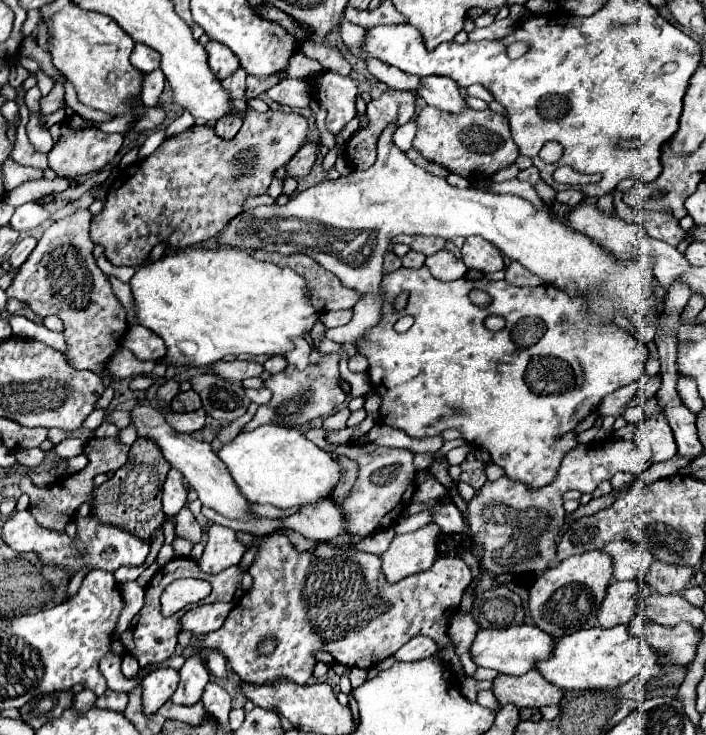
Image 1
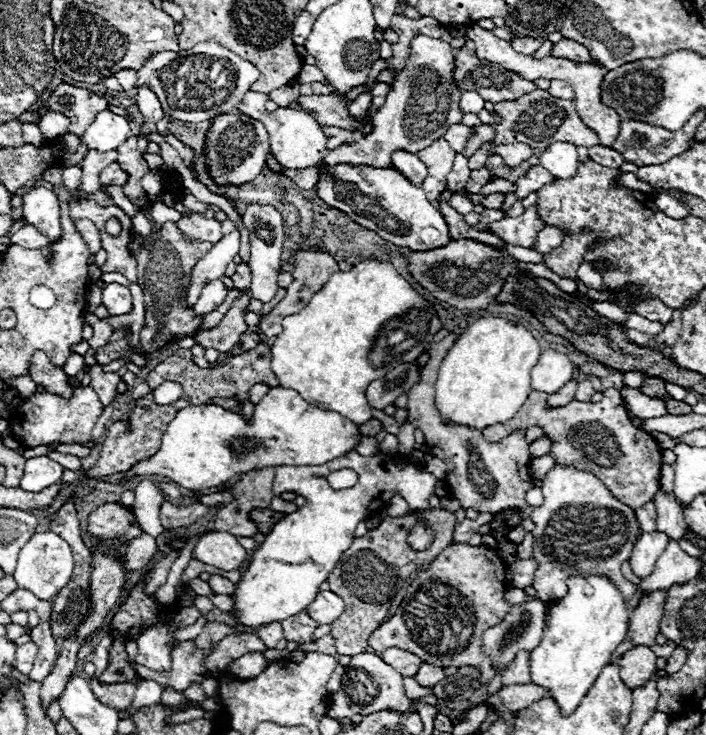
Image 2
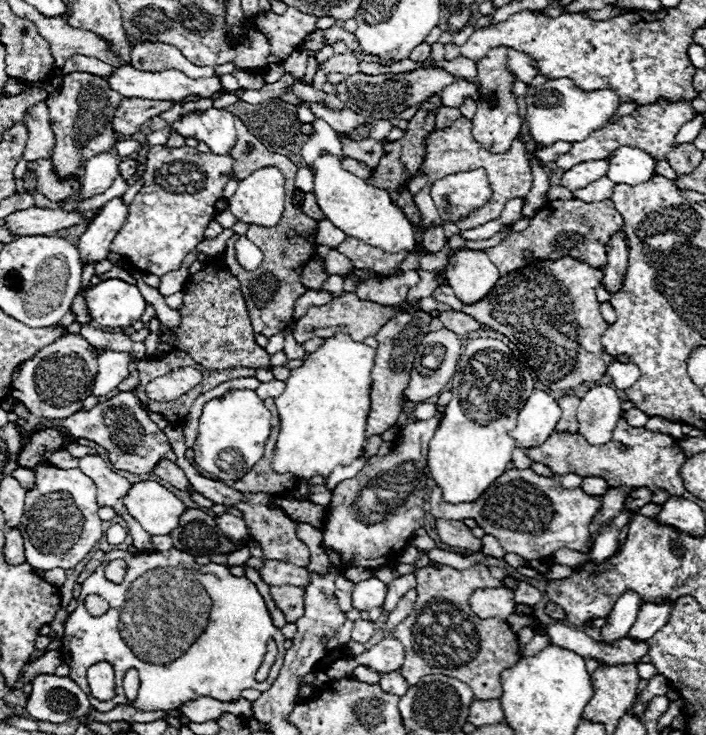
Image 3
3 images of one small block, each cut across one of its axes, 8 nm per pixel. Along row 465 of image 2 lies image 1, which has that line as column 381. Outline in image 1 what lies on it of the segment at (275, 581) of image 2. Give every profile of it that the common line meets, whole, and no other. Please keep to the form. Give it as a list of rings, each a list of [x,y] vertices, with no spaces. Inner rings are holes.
[[[426,266],[418,270],[400,268],[382,280],[384,288],[384,318],[366,334],[360,346],[362,354],[370,362],[370,382],[382,398],[380,418],[392,428],[404,430],[412,438],[438,436],[444,428],[456,428],[464,440],[472,446],[486,448],[494,464],[504,468],[506,476],[522,482],[528,488],[542,488],[550,484],[560,468],[568,450],[578,446],[576,426],[598,408],[598,404],[612,392],[630,384],[644,372],[646,346],[632,334],[610,322],[592,322],[584,296],[572,296],[552,284],[540,284],[536,288],[518,288],[508,282],[490,280],[436,280]],[[480,288],[492,296],[492,304],[480,308],[470,302],[468,292]],[[400,292],[408,292],[408,304],[402,312],[394,308],[394,300]],[[406,314],[414,316],[414,324],[408,332],[398,334],[394,322]],[[490,316],[502,316],[506,328],[490,332],[484,320]],[[526,352],[526,360],[518,360],[518,354]],[[562,358],[562,360],[556,360]],[[460,410],[462,414],[454,414]],[[560,438],[560,440],[556,440]]]

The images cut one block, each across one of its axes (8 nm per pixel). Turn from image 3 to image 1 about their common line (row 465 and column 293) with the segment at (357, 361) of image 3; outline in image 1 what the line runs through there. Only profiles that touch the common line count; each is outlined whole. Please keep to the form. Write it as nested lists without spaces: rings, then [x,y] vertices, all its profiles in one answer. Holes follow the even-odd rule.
[[[186,248],[180,254],[168,254],[158,262],[136,268],[130,286],[136,300],[138,324],[164,340],[168,348],[164,360],[174,366],[208,366],[228,354],[284,356],[294,348],[294,340],[306,338],[320,320],[318,310],[312,306],[308,282],[300,274],[270,262],[258,262],[238,248]]]

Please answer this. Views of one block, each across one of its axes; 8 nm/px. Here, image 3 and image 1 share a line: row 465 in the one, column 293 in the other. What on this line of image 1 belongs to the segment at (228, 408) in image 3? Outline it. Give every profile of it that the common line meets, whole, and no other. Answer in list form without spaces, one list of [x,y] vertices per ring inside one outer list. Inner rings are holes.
[[[388,126],[380,140],[378,140],[378,160],[368,170],[354,170],[346,176],[340,176],[338,180],[324,180],[308,190],[296,192],[286,204],[270,204],[270,206],[258,206],[252,210],[246,210],[232,218],[228,226],[214,238],[212,246],[234,246],[246,252],[252,250],[266,250],[266,252],[278,252],[282,256],[292,254],[308,254],[314,258],[320,266],[330,270],[340,278],[344,286],[360,294],[360,302],[356,302],[354,316],[346,326],[338,326],[336,330],[326,330],[326,338],[340,342],[340,344],[352,344],[356,350],[358,344],[364,340],[366,332],[372,330],[376,324],[380,324],[382,318],[382,262],[384,254],[392,248],[392,238],[398,234],[420,234],[420,236],[440,236],[444,240],[456,238],[456,236],[472,236],[478,234],[492,242],[496,248],[500,248],[508,258],[518,260],[522,266],[526,266],[536,276],[544,278],[546,284],[560,286],[562,290],[568,290],[570,294],[584,294],[588,298],[588,306],[600,320],[616,322],[616,310],[622,308],[624,314],[632,316],[632,326],[636,328],[636,338],[642,340],[642,328],[644,328],[644,316],[658,308],[652,298],[652,266],[646,258],[638,260],[618,260],[614,254],[598,246],[588,236],[566,228],[562,222],[552,220],[544,210],[536,210],[528,200],[514,196],[514,194],[492,194],[482,192],[476,188],[452,188],[444,178],[428,174],[424,168],[416,166],[400,148],[394,146],[392,134],[396,126]],[[590,286],[602,286],[604,296],[592,296],[588,294]]]

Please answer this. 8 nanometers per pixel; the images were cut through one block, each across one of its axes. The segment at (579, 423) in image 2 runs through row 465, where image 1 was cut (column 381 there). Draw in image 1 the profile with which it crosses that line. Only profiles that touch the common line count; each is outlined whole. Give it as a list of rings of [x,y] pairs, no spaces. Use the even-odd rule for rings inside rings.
[[[270,534],[266,538],[260,538],[258,554],[248,568],[248,574],[254,578],[254,588],[250,588],[234,606],[234,610],[228,614],[224,626],[218,632],[210,632],[198,648],[216,648],[220,650],[228,664],[232,666],[238,676],[248,684],[264,684],[264,682],[278,682],[278,680],[292,680],[296,684],[306,684],[312,676],[312,670],[316,666],[316,652],[324,650],[330,652],[336,662],[344,666],[356,666],[356,668],[372,668],[392,656],[400,646],[404,646],[410,638],[424,634],[436,640],[438,652],[442,654],[446,666],[454,668],[456,676],[462,676],[464,670],[458,662],[458,656],[454,652],[454,644],[448,638],[448,626],[454,616],[454,612],[460,606],[462,594],[466,586],[472,582],[470,568],[460,558],[438,558],[434,566],[426,572],[412,574],[400,582],[390,584],[382,570],[380,556],[356,550],[354,546],[338,548],[332,542],[318,542],[306,552],[300,552],[294,548],[290,538],[286,534]],[[264,636],[276,636],[278,646],[272,656],[258,658],[256,656],[256,644]]]

